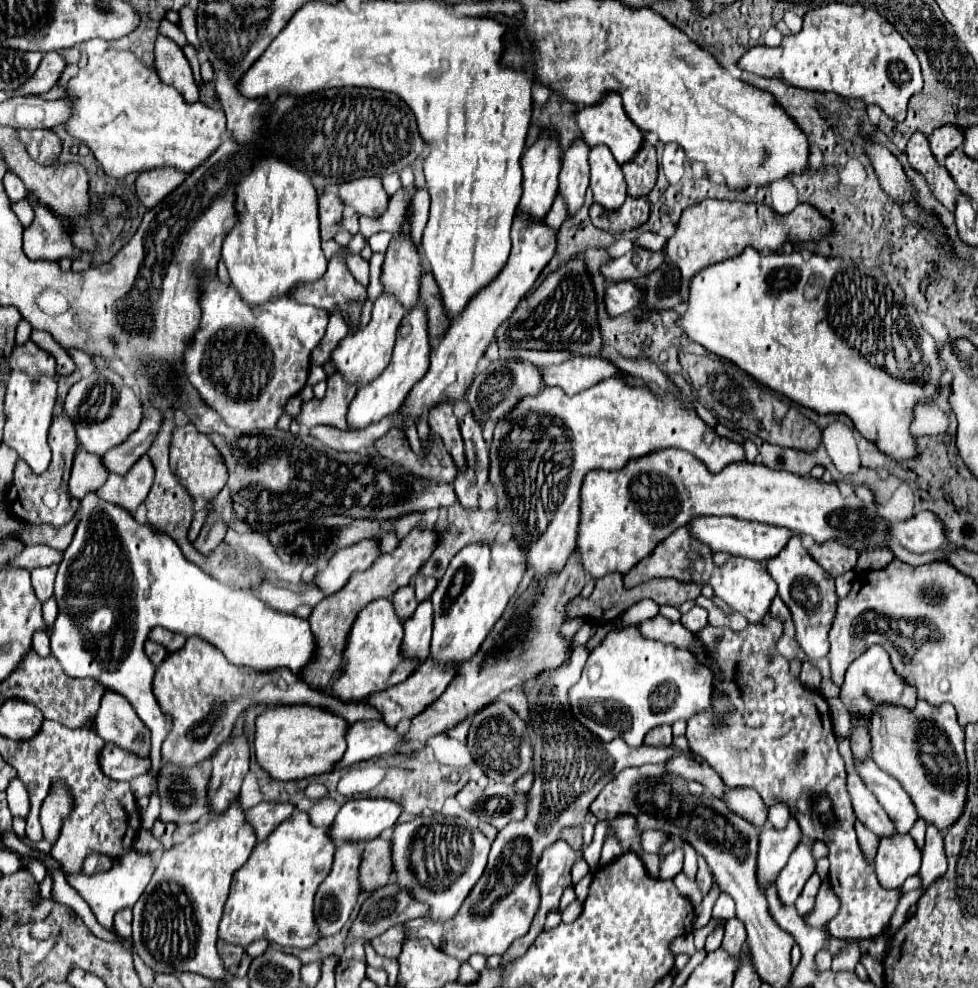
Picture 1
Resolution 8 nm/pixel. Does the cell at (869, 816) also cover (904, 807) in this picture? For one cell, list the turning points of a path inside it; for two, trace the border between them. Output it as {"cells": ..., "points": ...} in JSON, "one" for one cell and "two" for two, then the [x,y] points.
{"cells":"two","points":[[854,761],[857,773],[864,781],[866,788],[876,796],[882,808],[890,817],[890,820],[894,822],[897,833]]}

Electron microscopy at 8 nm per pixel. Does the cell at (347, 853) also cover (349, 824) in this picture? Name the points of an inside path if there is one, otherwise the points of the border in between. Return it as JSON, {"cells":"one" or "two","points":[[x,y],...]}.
{"cells":"two","points":[[337,845],[341,845],[341,843],[344,843],[345,841],[353,843],[359,842],[361,844],[364,844]]}

